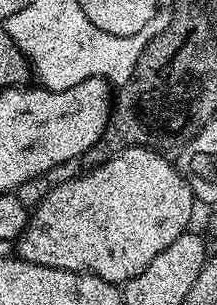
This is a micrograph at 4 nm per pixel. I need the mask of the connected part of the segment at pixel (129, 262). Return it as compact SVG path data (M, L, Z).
M134 146L125 152L121 152L117 156L113 156L113 160L109 160L105 164L88 169L87 174L83 174L80 178L71 178L68 182L52 185L50 192L45 196L44 200L37 204L30 211L27 219L27 226L23 229L23 234L17 240L18 257L23 258L26 262L33 264L41 264L45 268L61 268L62 270L72 270L78 274L92 274L106 282L116 284L126 284L130 278L137 276L149 264L149 260L153 260L153 256L158 256L161 252L165 252L165 248L169 248L169 244L173 244L173 240L177 240L177 236L188 233L191 222L191 213L197 207L197 199L191 185L183 178L178 165L174 161L171 162L166 153L160 152L154 148L146 146Z

